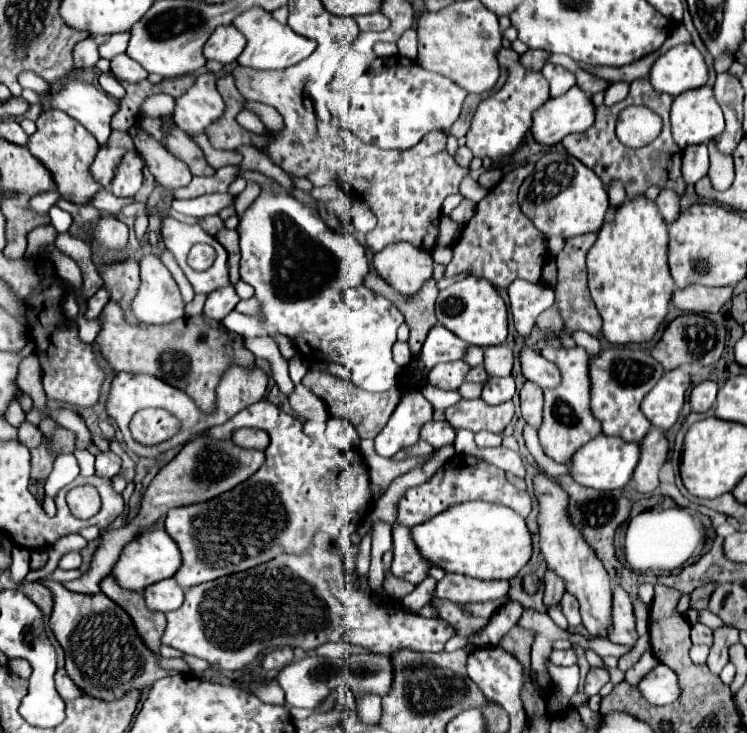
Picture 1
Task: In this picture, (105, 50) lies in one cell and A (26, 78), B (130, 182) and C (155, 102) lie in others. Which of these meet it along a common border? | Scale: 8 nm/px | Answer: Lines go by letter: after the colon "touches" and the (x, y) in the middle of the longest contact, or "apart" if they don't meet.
A: apart
B: apart
C: apart

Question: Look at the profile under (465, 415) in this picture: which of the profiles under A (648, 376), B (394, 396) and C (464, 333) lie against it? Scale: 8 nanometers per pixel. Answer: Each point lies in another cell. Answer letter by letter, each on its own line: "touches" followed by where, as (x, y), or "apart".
A: apart
B: apart
C: apart

